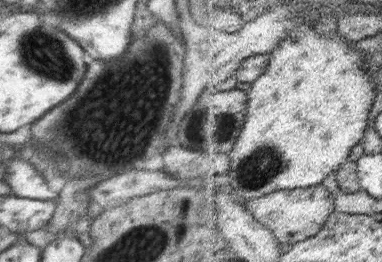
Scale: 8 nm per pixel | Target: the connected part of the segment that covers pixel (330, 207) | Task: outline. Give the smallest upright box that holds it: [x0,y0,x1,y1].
[243,185,336,245]

